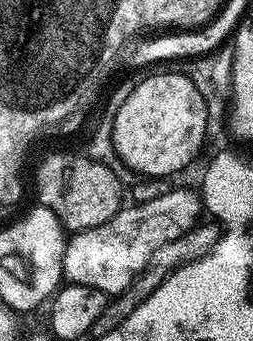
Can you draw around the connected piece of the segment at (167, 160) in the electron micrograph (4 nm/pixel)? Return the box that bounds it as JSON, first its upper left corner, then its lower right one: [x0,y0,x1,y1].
[114,74,207,177]

